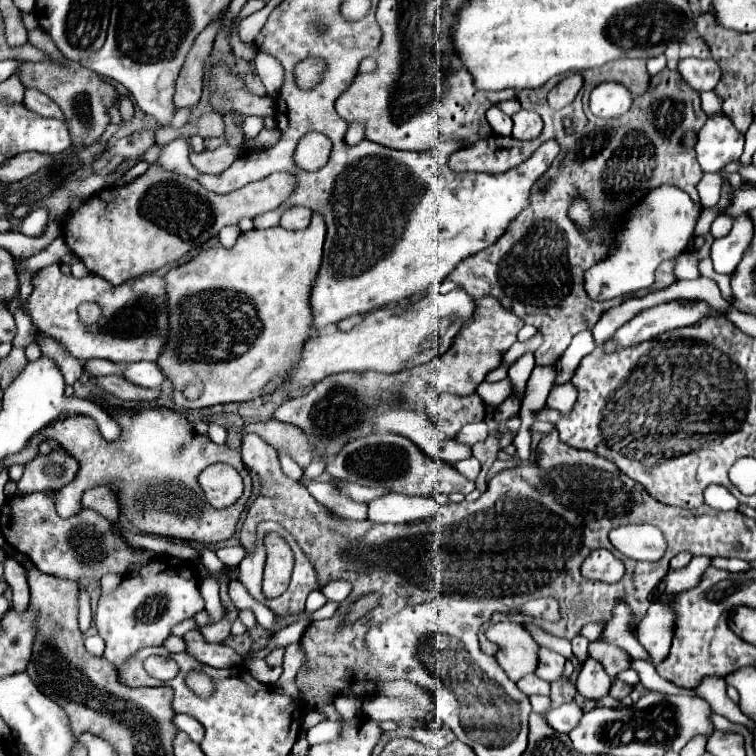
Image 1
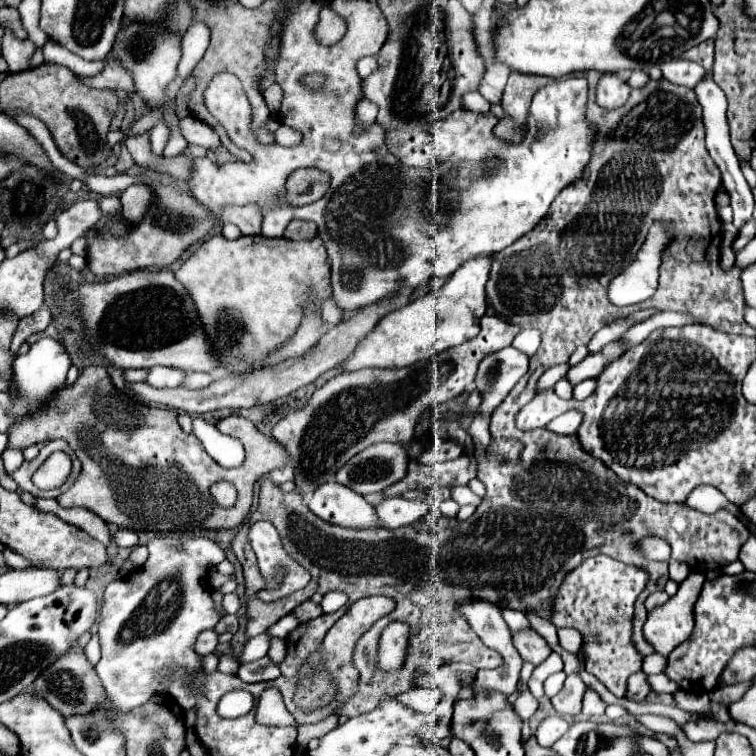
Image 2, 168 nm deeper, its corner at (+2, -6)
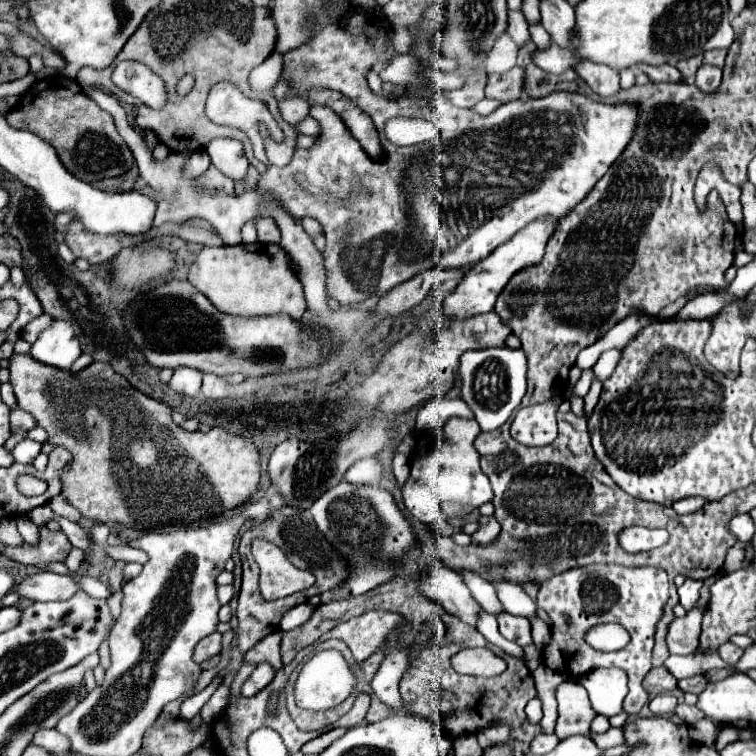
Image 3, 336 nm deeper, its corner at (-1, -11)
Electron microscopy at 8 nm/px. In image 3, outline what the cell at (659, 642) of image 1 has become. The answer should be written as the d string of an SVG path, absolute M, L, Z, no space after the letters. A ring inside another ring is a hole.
M694 607L688 611L686 617L674 619L668 629L668 649L676 655L692 655L692 641L700 637L700 623L702 623L702 609Z

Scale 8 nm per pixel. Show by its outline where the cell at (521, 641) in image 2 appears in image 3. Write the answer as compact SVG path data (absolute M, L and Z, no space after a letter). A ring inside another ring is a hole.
M502 611L496 615L496 621L500 625L502 637L506 637L508 641L514 641L518 645L532 643L530 621L526 617L518 617L518 615L510 615L508 611Z

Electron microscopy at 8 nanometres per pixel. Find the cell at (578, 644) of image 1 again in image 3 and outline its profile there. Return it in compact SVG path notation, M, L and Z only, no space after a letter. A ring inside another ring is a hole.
M564 681L556 687L558 699L558 723L556 735L558 739L566 739L570 735L588 733L592 719L598 715L590 701L584 687L576 681Z

